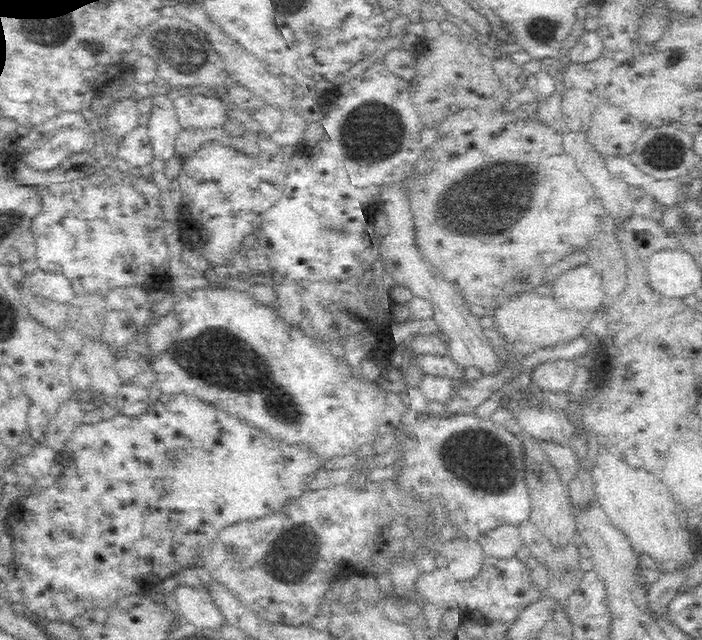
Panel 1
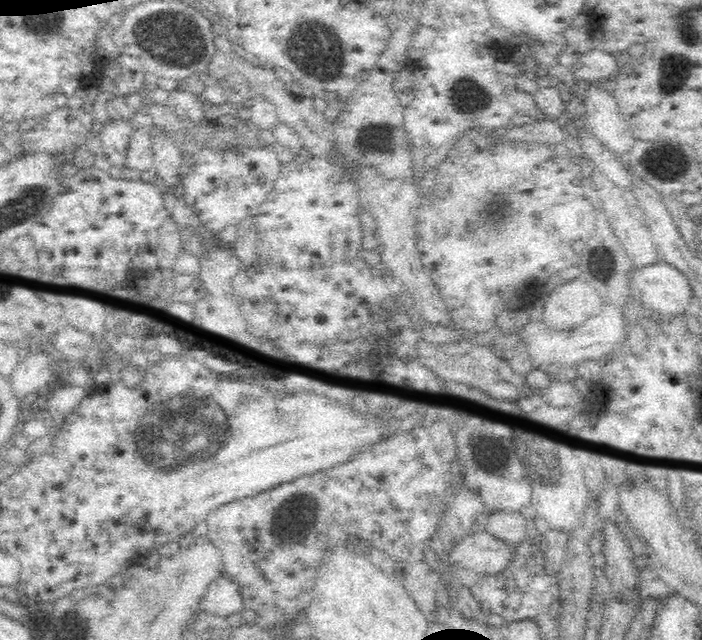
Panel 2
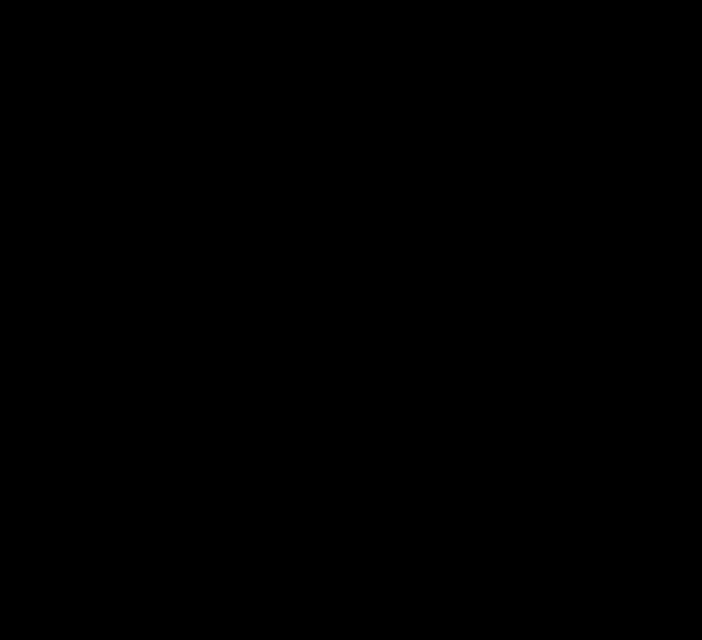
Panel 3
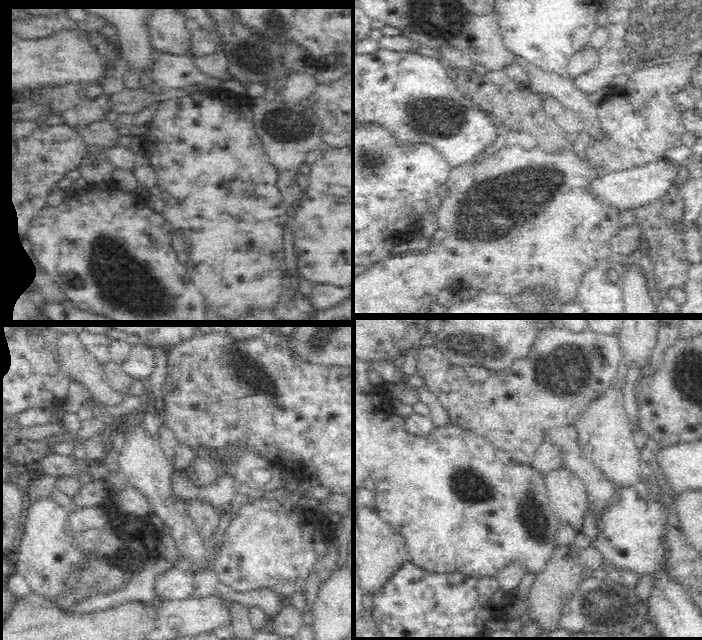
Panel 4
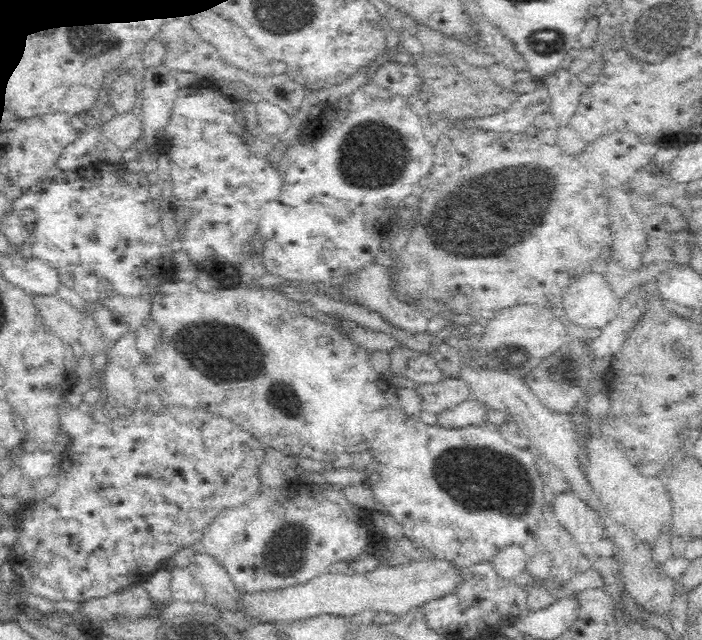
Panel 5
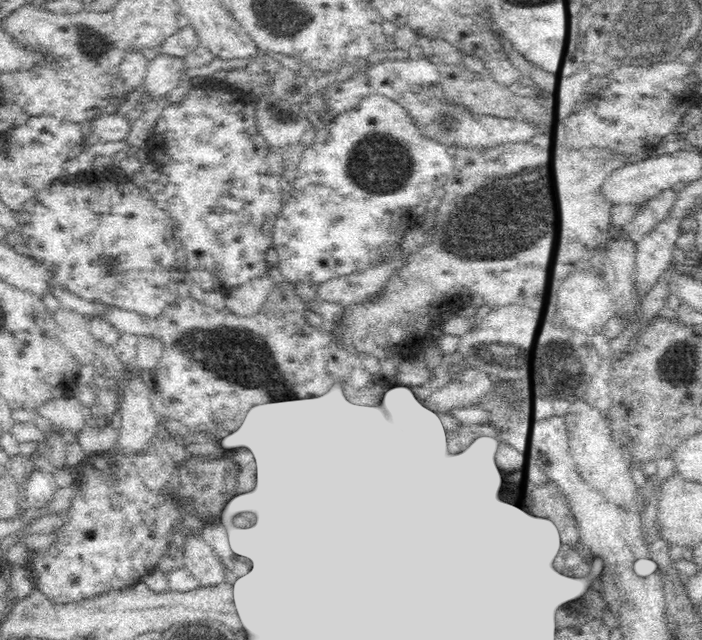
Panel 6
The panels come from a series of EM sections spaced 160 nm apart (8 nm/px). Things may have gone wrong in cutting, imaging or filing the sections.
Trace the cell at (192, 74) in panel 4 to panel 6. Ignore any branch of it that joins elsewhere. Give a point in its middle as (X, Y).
(165, 74)

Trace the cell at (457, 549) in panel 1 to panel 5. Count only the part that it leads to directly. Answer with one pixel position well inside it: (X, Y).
(396, 589)

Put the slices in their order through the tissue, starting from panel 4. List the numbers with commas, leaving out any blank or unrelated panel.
4, 6, 5, 1, 2

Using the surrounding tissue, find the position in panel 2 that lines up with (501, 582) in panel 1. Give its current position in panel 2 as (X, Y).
(507, 581)

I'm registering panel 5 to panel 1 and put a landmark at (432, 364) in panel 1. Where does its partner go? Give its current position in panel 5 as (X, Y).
(435, 375)

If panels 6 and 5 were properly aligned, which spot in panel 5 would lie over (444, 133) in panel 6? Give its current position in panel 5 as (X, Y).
(436, 132)

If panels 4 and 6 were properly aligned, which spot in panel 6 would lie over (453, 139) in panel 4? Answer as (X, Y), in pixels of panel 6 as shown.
(459, 148)

